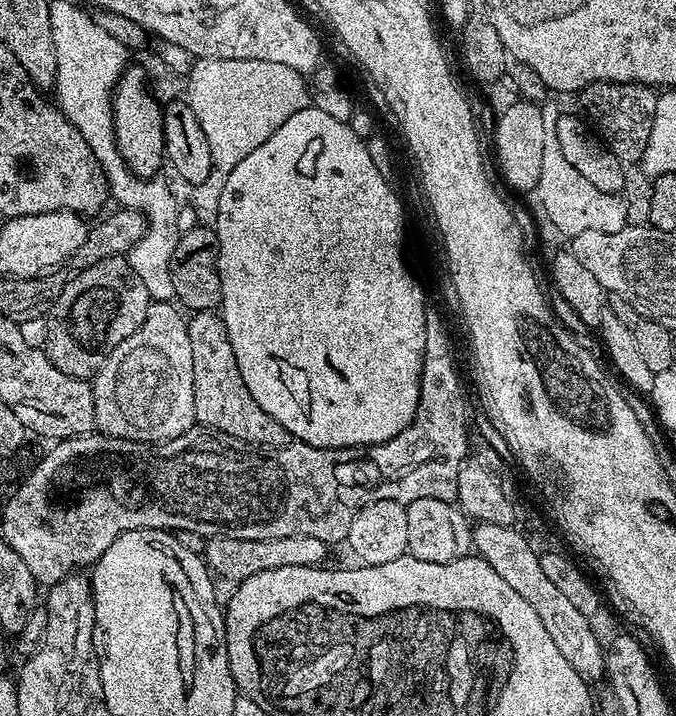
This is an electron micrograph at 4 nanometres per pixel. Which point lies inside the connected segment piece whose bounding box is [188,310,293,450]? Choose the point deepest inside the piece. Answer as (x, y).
(221, 401)

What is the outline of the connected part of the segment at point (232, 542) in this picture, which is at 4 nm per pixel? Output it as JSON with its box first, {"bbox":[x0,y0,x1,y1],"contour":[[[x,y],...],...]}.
{"bbox":[202,536,330,582],"contour":[[[214,536],[207,541],[202,551],[202,559],[217,577],[231,582],[239,582],[254,574],[262,574],[262,570],[278,570],[278,566],[310,566],[323,565],[330,552],[330,546],[318,538],[305,536],[287,536],[286,538],[230,538]]]}

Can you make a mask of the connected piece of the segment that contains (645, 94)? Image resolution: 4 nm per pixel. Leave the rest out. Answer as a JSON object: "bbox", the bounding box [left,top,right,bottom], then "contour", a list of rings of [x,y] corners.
{"bbox":[580,83,657,166],"contour":[[[592,83],[580,93],[589,116],[587,119],[592,120],[595,126],[593,129],[620,162],[630,166],[647,155],[654,110],[657,108],[656,98],[657,93],[649,85],[643,84]]]}

